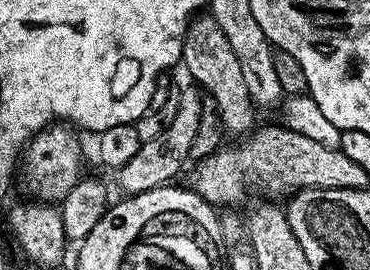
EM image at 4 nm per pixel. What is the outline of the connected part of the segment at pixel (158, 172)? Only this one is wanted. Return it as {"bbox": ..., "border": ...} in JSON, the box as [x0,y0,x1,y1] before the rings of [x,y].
{"bbox":[116,86,203,196],"border":[[[188,86],[179,92],[179,110],[171,118],[171,126],[158,134],[156,138],[142,140],[139,154],[130,158],[123,167],[116,169],[117,184],[125,196],[138,196],[147,190],[166,187],[181,172],[191,154],[191,145],[195,143],[195,133],[199,131],[199,122],[203,114],[202,93],[196,87]]]}

